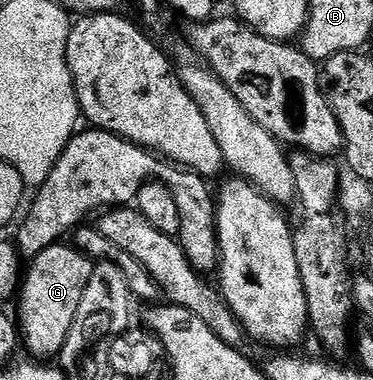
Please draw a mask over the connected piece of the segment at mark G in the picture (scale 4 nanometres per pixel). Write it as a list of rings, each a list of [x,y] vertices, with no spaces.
[[[66,245],[49,246],[35,256],[29,263],[20,286],[16,322],[20,327],[20,338],[25,349],[27,346],[35,354],[31,355],[38,360],[53,359],[50,358],[53,354],[54,357],[61,355],[95,267],[92,259],[82,254],[77,245]]]

